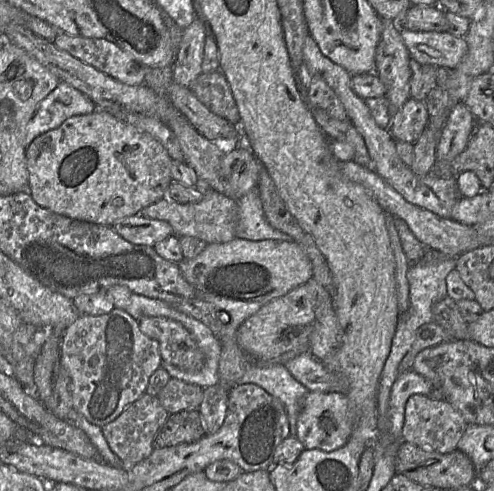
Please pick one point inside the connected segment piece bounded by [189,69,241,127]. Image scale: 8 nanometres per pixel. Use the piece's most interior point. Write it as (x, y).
(212, 89)

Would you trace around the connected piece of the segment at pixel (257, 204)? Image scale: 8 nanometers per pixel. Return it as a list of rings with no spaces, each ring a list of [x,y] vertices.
[[[258,186],[249,190],[237,203],[235,237],[250,241],[293,241],[292,237],[273,228],[266,220]]]

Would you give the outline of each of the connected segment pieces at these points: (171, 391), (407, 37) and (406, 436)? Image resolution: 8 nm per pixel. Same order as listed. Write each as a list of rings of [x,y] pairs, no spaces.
[[[171,378],[161,389],[157,398],[169,414],[185,410],[198,410],[203,399],[204,388],[199,385]]]
[[[400,29],[400,35],[410,58],[421,65],[456,68],[468,52],[465,38],[447,31],[422,32]]]
[[[415,394],[405,405],[405,418],[401,430],[401,441],[414,444],[422,449],[438,453],[449,453],[457,448],[467,422],[461,413],[445,399],[435,399],[430,395]]]

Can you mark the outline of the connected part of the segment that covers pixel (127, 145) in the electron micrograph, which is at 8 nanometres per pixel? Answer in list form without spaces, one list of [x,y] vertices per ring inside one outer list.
[[[96,110],[66,119],[58,128],[36,137],[26,149],[30,195],[39,206],[71,219],[111,227],[165,198],[173,181],[172,160],[148,133]]]

